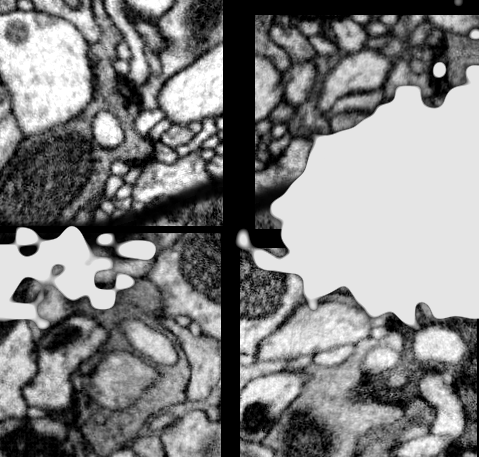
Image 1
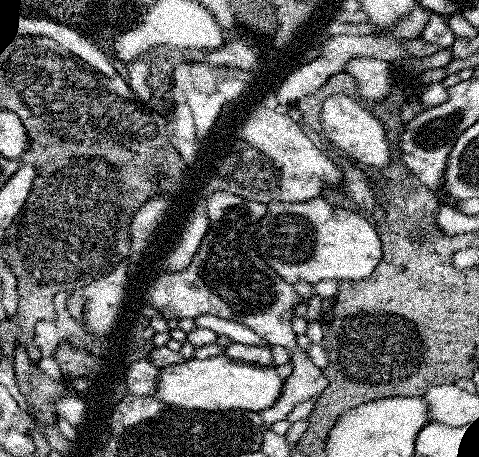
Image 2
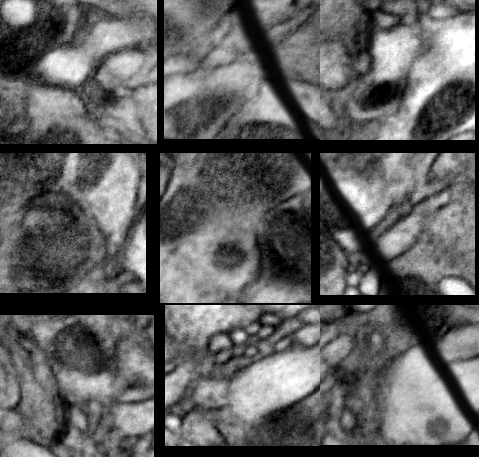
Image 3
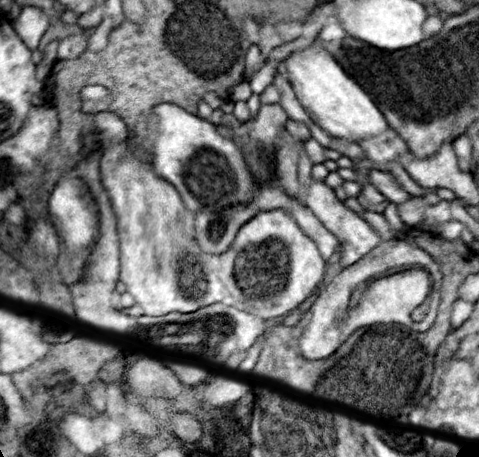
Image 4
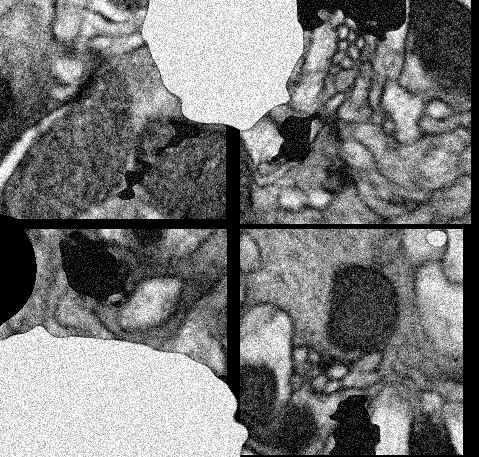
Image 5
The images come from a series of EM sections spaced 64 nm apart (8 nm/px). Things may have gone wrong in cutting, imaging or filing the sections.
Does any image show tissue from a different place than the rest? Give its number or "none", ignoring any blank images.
none

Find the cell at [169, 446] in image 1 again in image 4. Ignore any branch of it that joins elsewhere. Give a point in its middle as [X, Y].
[18, 350]

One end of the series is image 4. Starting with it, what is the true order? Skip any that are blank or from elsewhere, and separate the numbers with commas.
4, 5, 2, 3, 1

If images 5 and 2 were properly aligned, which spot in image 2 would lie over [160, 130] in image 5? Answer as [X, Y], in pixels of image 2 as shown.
[109, 179]

